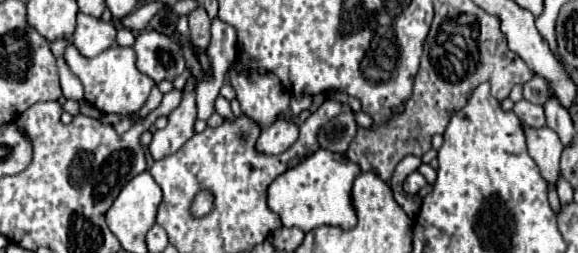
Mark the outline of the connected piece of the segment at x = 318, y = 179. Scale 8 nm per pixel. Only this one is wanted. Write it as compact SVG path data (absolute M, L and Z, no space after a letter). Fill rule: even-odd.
M319 149L305 157L305 161L299 161L293 169L281 173L281 177L269 185L267 205L279 215L285 227L311 231L321 225L337 225L341 229L351 229L357 223L357 215L351 205L351 185L357 175L359 167L345 155Z

